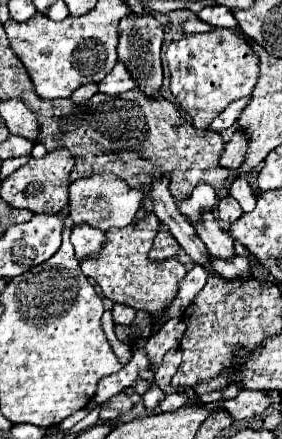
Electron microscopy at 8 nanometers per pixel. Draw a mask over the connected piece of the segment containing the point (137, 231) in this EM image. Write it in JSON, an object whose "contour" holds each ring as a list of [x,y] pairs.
{"contour":[[[153,212],[145,214],[145,218],[125,228],[107,230],[99,256],[93,260],[81,260],[83,274],[87,278],[93,278],[101,286],[107,298],[111,298],[113,302],[131,306],[135,310],[145,310],[157,318],[173,300],[179,280],[187,274],[185,266],[177,258],[167,258],[163,262],[149,260],[149,250],[153,248],[153,240],[159,228],[161,228],[159,218]]]}

